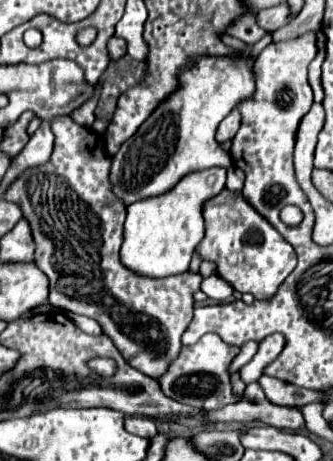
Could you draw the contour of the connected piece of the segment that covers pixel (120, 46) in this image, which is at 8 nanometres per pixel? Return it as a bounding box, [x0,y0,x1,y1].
[107,37,126,60]

